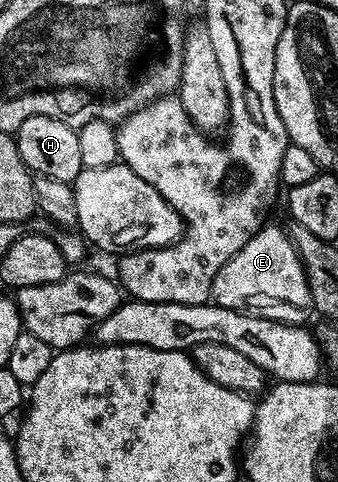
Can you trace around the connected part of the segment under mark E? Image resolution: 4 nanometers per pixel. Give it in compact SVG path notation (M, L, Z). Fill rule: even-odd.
M270 224L262 225L261 229L257 231L255 236L251 236L251 240L247 240L247 244L243 244L243 248L239 248L239 252L235 252L235 256L231 256L231 260L227 260L227 264L223 264L223 268L219 268L219 276L215 276L213 281L213 297L212 301L216 305L223 308L231 308L232 310L244 310L250 314L258 314L261 318L270 318L276 322L288 322L290 324L301 324L306 320L308 314L314 313L313 301L311 300L311 288L309 281L305 275L305 269L301 263L301 257L297 255L297 250L293 247L293 242L289 239L288 233L284 229L281 230L277 226L269 226Z

